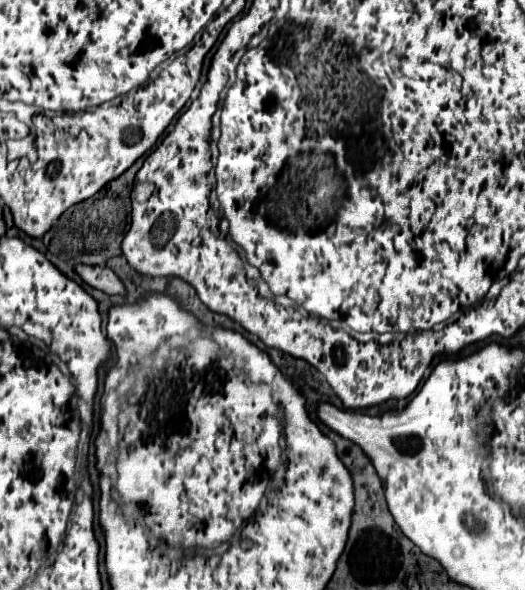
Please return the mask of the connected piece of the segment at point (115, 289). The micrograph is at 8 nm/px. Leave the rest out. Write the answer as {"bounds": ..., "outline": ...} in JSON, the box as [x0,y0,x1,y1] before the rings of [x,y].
{"bounds":[76,266,126,296],"outline":[[[76,266],[76,272],[84,282],[88,282],[90,286],[94,286],[106,294],[126,296],[126,288],[124,288],[122,280],[106,266]]]}

